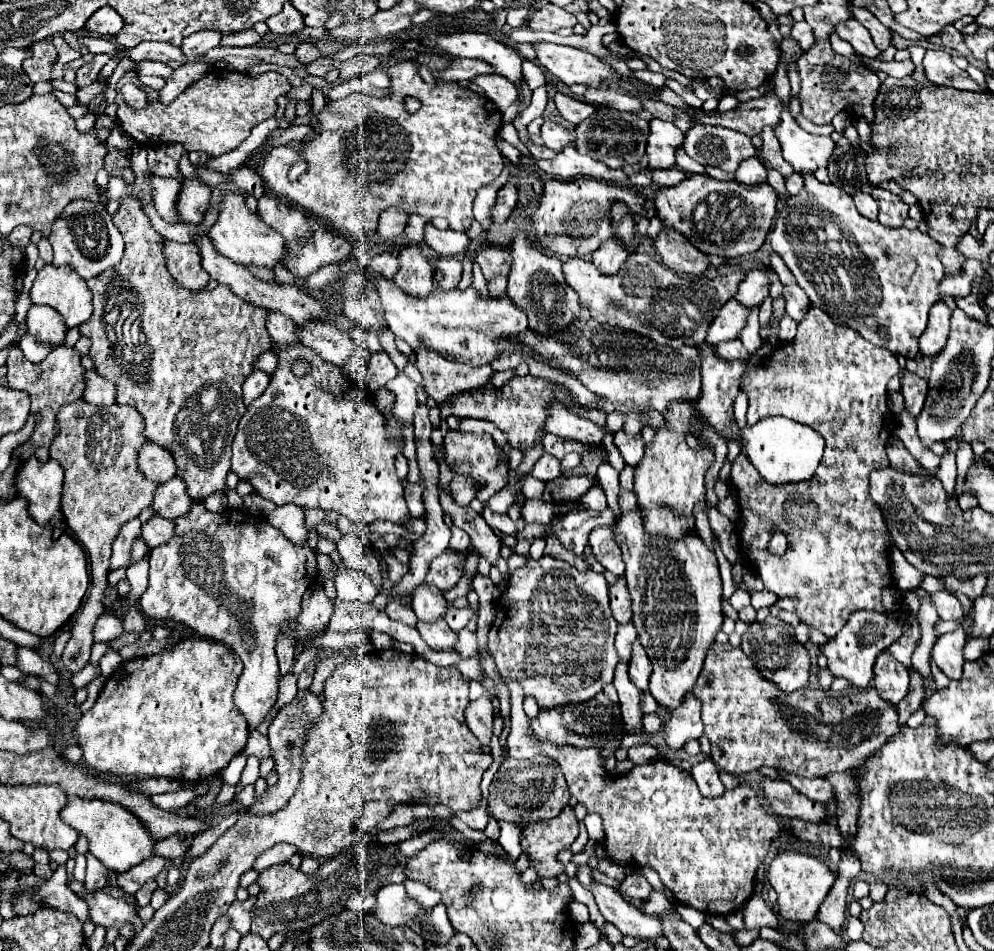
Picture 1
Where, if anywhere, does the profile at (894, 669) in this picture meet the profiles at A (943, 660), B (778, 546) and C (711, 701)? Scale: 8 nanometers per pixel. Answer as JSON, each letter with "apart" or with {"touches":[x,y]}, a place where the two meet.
{"A":"apart","B":"apart","C":{"touches":[884,697]}}

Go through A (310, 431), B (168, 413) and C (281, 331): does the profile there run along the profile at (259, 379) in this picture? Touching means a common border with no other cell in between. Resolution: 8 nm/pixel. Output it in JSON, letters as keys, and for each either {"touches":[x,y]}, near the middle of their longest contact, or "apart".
{"A":{"touches":[261,393]},"B":{"touches":[242,388]},"C":"apart"}

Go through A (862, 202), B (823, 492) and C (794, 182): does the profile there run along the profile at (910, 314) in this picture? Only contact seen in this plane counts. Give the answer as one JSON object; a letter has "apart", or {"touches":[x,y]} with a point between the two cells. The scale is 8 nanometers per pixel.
{"A":{"touches":[859,211]},"B":{"touches":[853,330]},"C":{"touches":[802,188]}}

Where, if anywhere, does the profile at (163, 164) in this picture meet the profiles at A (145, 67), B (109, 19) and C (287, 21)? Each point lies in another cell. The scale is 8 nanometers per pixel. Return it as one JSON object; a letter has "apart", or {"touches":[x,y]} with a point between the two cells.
{"A":"apart","B":"apart","C":"apart"}

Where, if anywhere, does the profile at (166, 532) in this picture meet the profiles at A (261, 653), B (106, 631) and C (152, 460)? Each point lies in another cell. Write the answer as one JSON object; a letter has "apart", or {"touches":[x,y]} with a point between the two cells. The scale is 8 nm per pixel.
{"A":{"touches":[169,539]},"B":"apart","C":"apart"}

